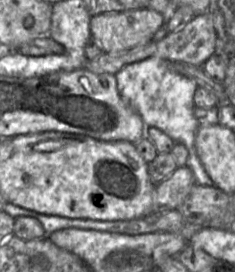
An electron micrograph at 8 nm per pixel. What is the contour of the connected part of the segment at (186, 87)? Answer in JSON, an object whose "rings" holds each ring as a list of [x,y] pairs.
{"rings":[[[151,56],[124,66],[115,74],[117,89],[122,99],[141,116],[146,126],[160,129],[175,143],[181,143],[186,147],[186,166],[192,171],[195,183],[214,186],[197,156],[195,147],[196,132],[202,123],[193,112],[193,97],[198,86],[194,81],[171,70],[169,62]]]}

